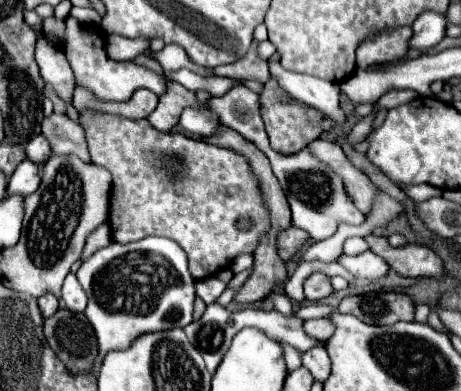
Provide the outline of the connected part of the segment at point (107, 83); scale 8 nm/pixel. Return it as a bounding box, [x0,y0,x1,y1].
[62,16,168,102]

